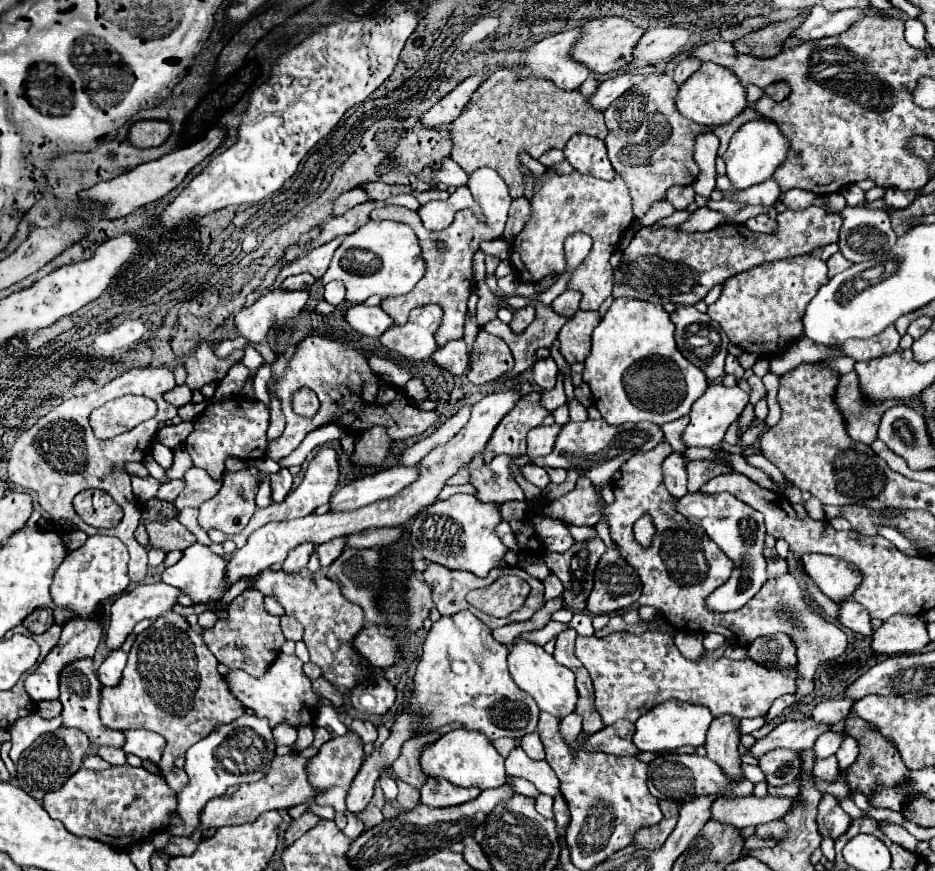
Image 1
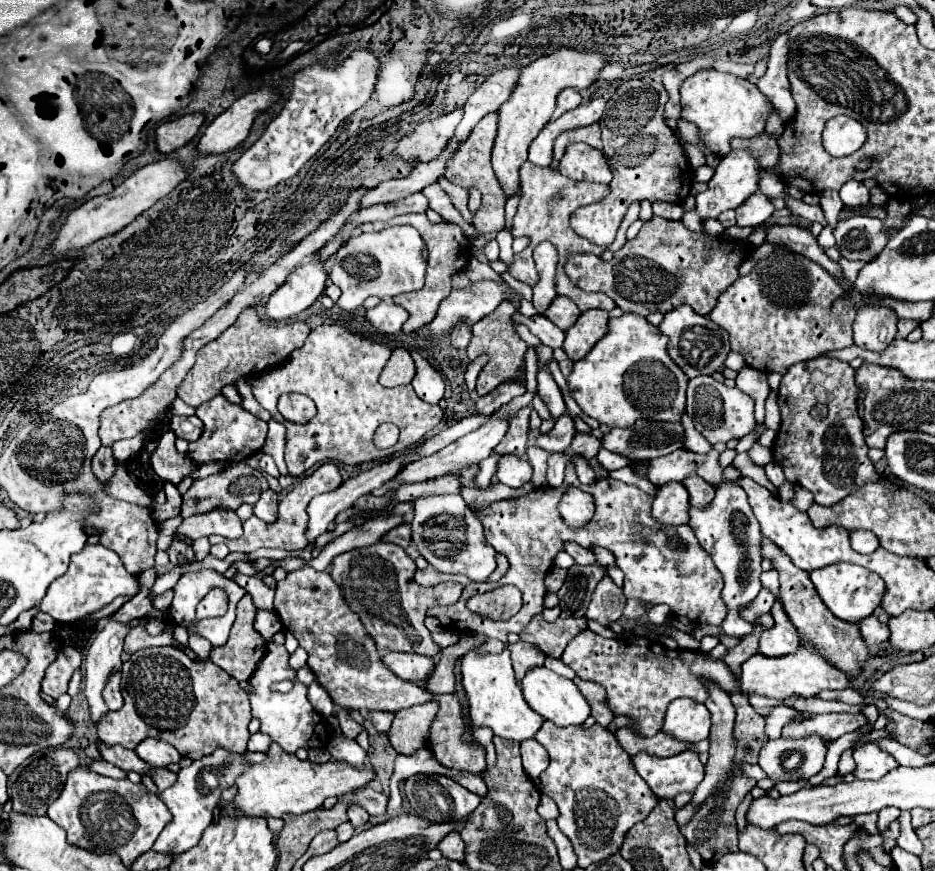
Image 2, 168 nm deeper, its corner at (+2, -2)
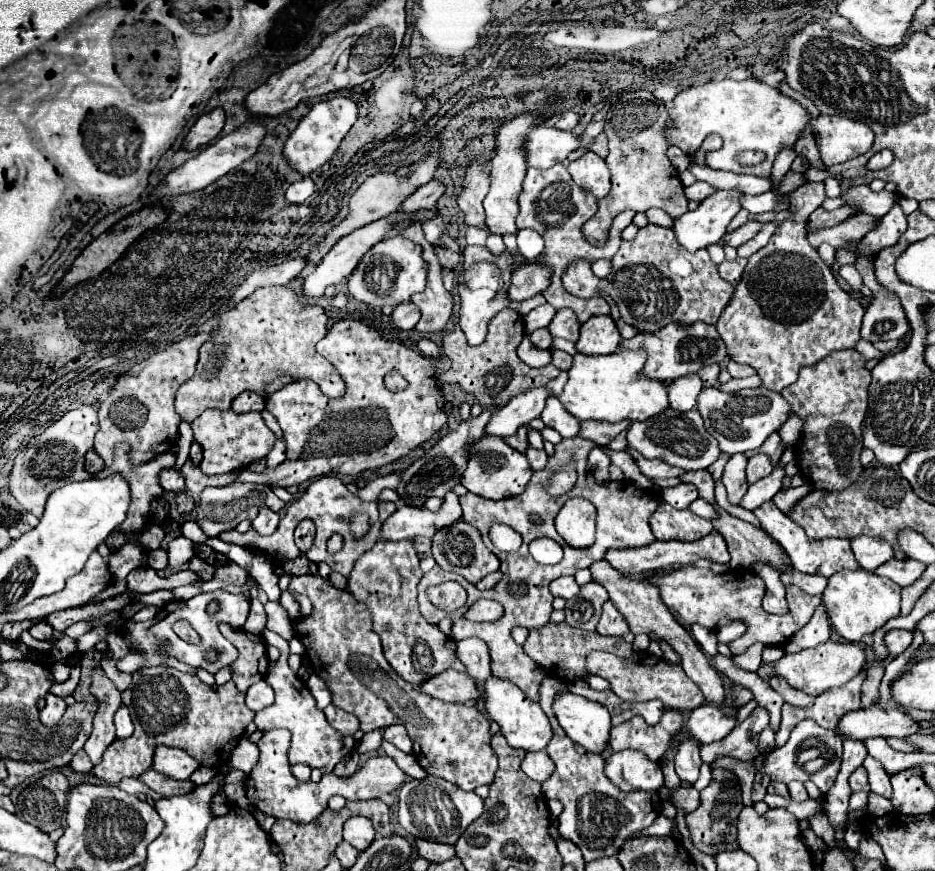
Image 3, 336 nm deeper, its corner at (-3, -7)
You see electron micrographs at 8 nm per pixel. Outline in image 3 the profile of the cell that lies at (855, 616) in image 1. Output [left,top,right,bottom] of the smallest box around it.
[885,630,913,656]

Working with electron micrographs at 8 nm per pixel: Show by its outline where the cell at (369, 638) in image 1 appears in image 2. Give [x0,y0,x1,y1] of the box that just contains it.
[384,653,436,683]

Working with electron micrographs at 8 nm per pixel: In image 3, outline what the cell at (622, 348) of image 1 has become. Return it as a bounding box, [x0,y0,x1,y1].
[559,348,669,422]

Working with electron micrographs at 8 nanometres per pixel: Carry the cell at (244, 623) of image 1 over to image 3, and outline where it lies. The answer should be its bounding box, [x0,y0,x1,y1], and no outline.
[221,624,269,692]

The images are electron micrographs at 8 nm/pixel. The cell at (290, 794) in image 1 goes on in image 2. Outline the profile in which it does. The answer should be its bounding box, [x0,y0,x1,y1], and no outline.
[222,743,376,817]

